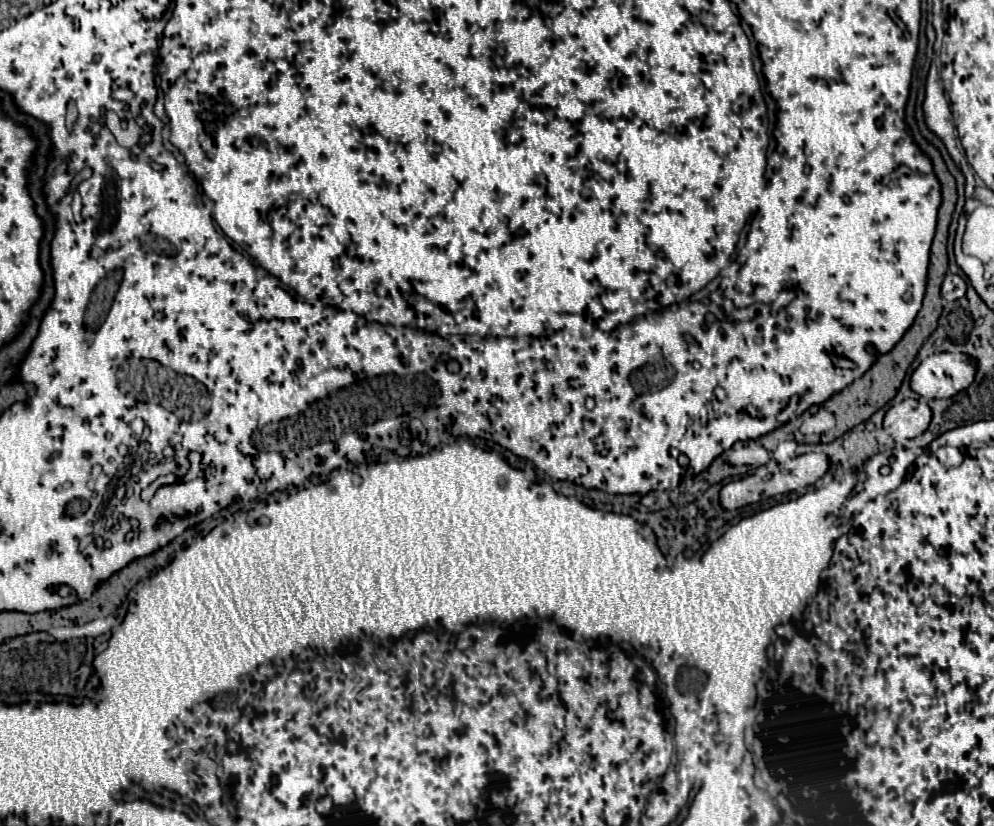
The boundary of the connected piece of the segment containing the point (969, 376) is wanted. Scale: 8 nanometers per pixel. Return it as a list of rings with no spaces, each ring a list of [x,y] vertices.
[[[938,352],[928,356],[912,374],[910,388],[932,400],[950,398],[968,388],[974,380],[974,360],[962,354]]]

